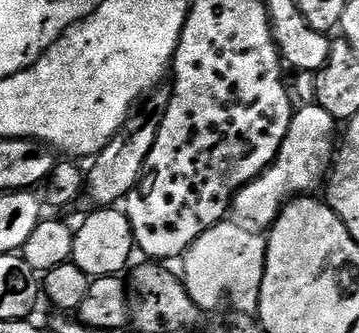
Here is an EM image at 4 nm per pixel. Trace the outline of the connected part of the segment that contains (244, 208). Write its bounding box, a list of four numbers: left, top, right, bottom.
[233,104,337,228]

